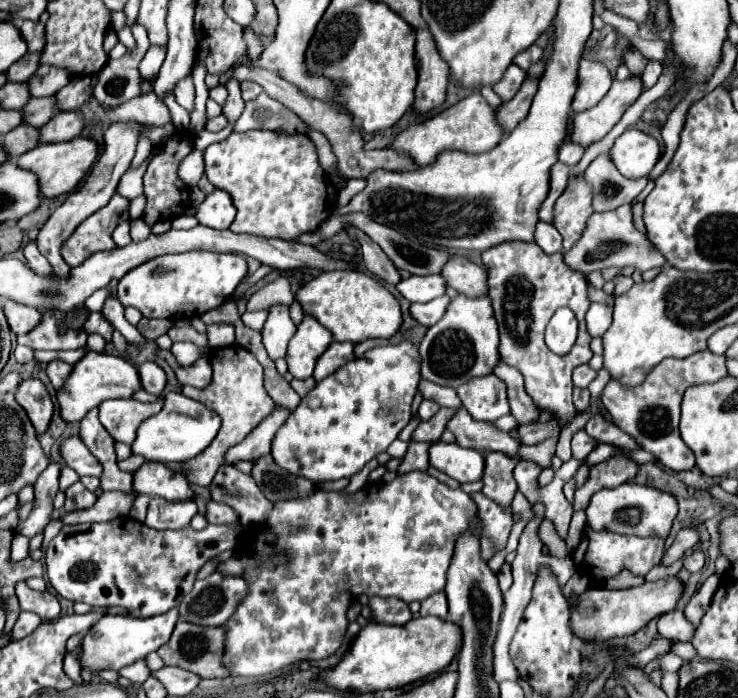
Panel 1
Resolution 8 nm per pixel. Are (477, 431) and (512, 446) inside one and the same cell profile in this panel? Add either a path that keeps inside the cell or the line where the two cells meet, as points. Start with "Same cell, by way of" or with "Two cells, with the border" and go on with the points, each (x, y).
Same cell, by way of (495, 437)

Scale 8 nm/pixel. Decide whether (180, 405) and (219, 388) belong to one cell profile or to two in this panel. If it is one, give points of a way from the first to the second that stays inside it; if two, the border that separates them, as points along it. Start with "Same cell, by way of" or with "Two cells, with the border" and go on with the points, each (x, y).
Two cells, with the border (181, 391), (186, 396), (204, 404), (206, 408), (216, 413), (221, 420), (218, 435), (212, 440), (212, 443), (195, 458), (190, 458), (182, 463)

